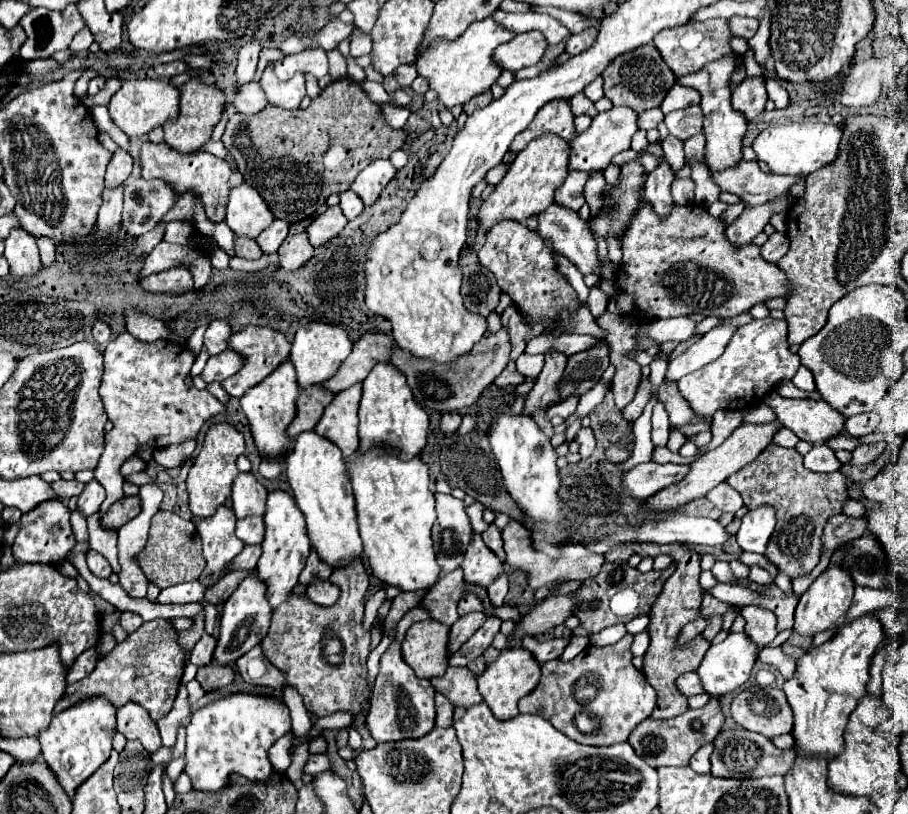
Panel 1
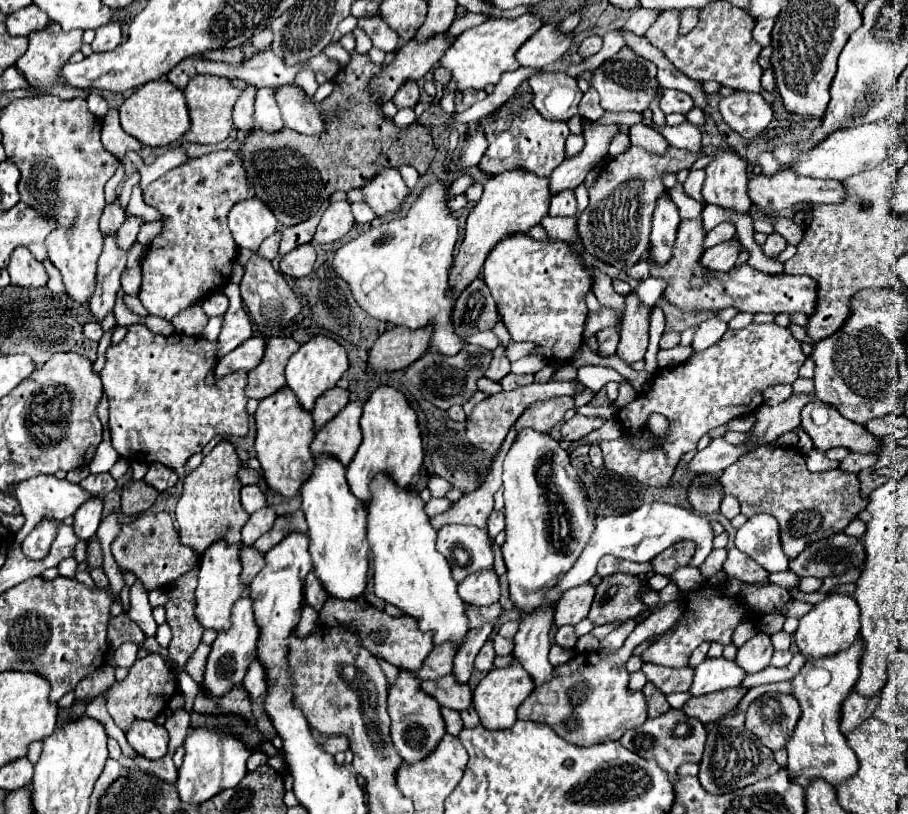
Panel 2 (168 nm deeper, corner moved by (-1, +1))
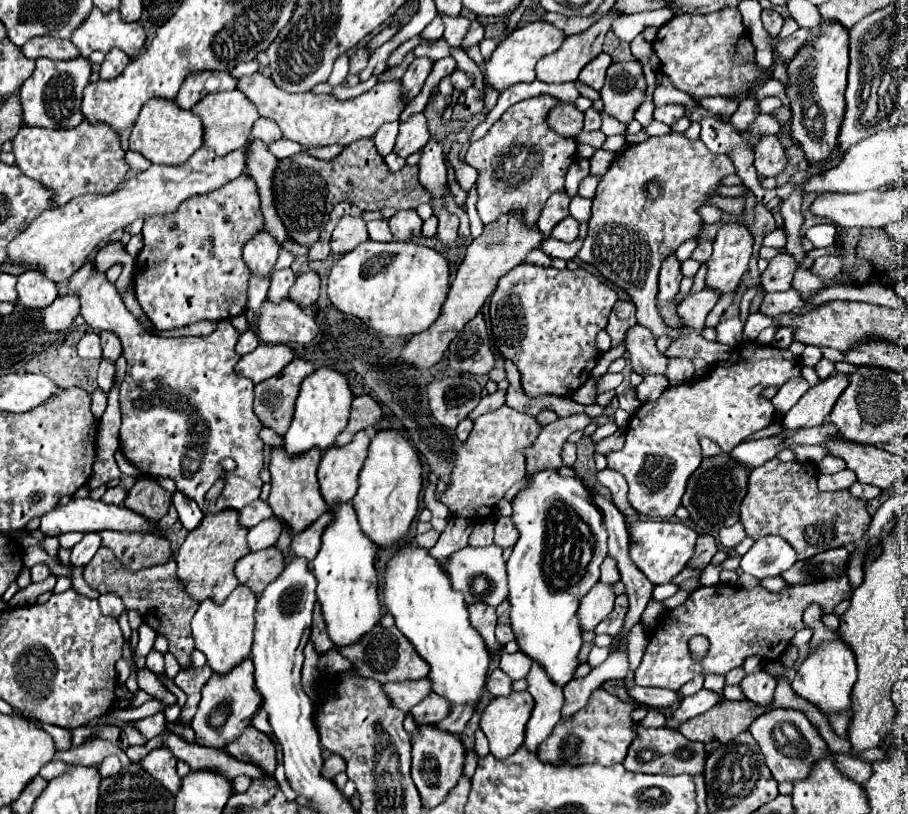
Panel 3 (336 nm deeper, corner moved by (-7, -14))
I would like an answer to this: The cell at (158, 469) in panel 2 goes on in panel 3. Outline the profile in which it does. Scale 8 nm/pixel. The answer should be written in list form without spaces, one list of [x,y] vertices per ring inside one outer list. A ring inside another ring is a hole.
[[[174,491],[172,505],[178,509],[178,515],[180,515],[180,521],[182,521],[184,529],[192,531],[194,527],[198,527],[198,523],[202,521],[202,511],[192,499],[188,499],[182,491]]]

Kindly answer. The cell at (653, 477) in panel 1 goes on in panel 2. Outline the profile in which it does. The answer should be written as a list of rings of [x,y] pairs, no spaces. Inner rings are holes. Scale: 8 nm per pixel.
[[[720,436],[720,438],[714,438],[704,450],[696,452],[688,470],[690,474],[698,474],[698,472],[722,474],[724,468],[734,464],[744,452],[746,448],[742,444],[728,444],[724,436]]]

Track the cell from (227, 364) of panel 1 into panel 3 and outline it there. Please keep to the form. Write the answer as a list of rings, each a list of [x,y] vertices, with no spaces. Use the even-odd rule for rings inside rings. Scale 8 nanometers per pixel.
[[[260,343],[256,347],[256,351],[240,357],[234,371],[242,377],[252,379],[254,383],[260,383],[264,379],[278,375],[292,359],[294,359],[294,353],[288,345],[264,345],[264,343]]]

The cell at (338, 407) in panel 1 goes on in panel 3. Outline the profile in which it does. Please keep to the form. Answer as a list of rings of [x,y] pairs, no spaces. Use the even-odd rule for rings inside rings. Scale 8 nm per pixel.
[[[358,431],[344,447],[328,447],[318,467],[320,493],[328,505],[352,501],[358,489],[358,473],[368,455],[368,435]]]

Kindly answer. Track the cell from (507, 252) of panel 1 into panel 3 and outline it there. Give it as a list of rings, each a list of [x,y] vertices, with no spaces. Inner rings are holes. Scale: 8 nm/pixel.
[[[520,263],[498,281],[498,287],[490,299],[492,331],[500,355],[512,359],[518,365],[518,371],[522,375],[522,387],[528,395],[536,397],[542,393],[550,393],[566,397],[590,379],[590,371],[600,359],[594,339],[596,333],[606,327],[608,315],[616,299],[616,293],[608,285],[604,285],[584,269],[560,271],[554,267]]]

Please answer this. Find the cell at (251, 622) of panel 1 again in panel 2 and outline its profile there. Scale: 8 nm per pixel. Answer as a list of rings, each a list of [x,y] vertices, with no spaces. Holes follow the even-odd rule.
[[[246,596],[234,604],[230,624],[232,624],[230,630],[222,632],[216,638],[216,642],[212,644],[212,652],[210,652],[208,662],[206,662],[202,686],[206,688],[206,692],[210,692],[210,696],[224,696],[226,692],[230,692],[230,688],[234,688],[234,684],[242,684],[250,662],[256,658],[256,642],[258,642],[260,632],[258,632],[258,626],[254,622],[250,596]]]

